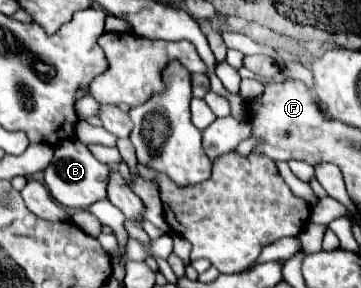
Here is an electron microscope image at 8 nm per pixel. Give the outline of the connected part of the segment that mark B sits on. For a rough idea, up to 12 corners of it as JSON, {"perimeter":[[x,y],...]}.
{"perimeter":[[78,140],[54,146],[44,182],[54,202],[106,200],[112,166]]}

